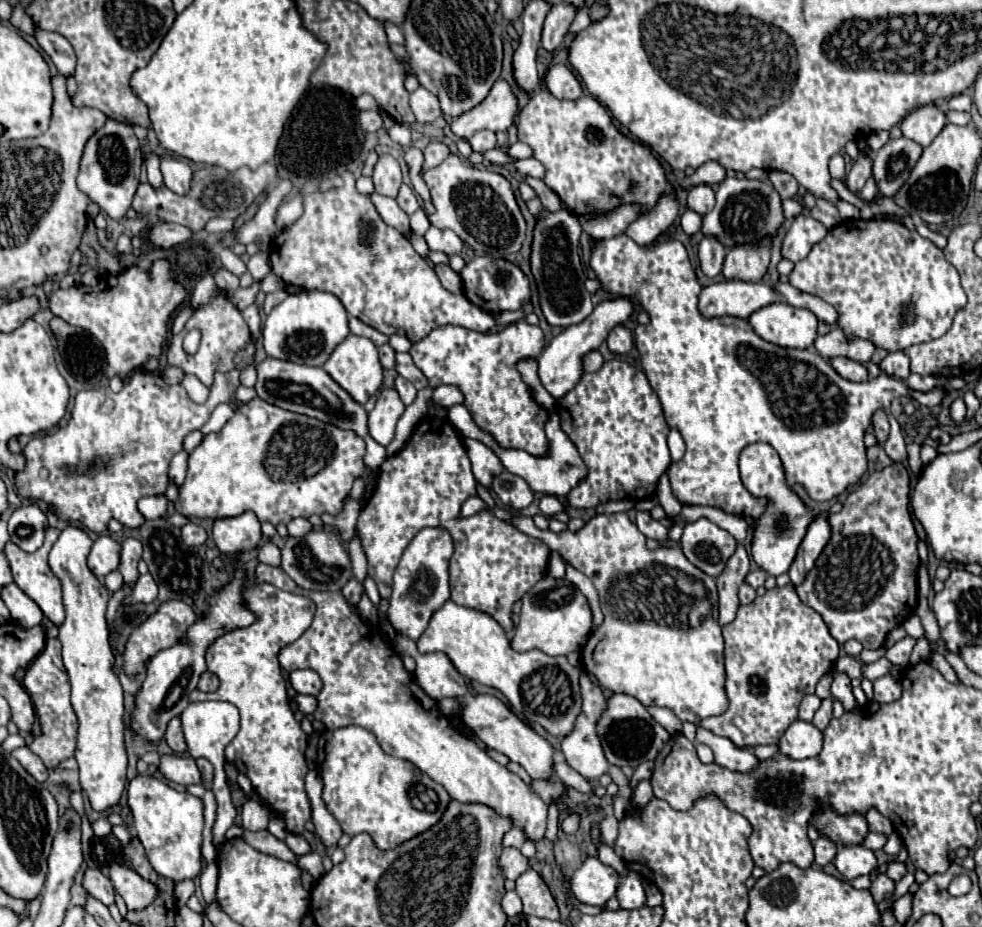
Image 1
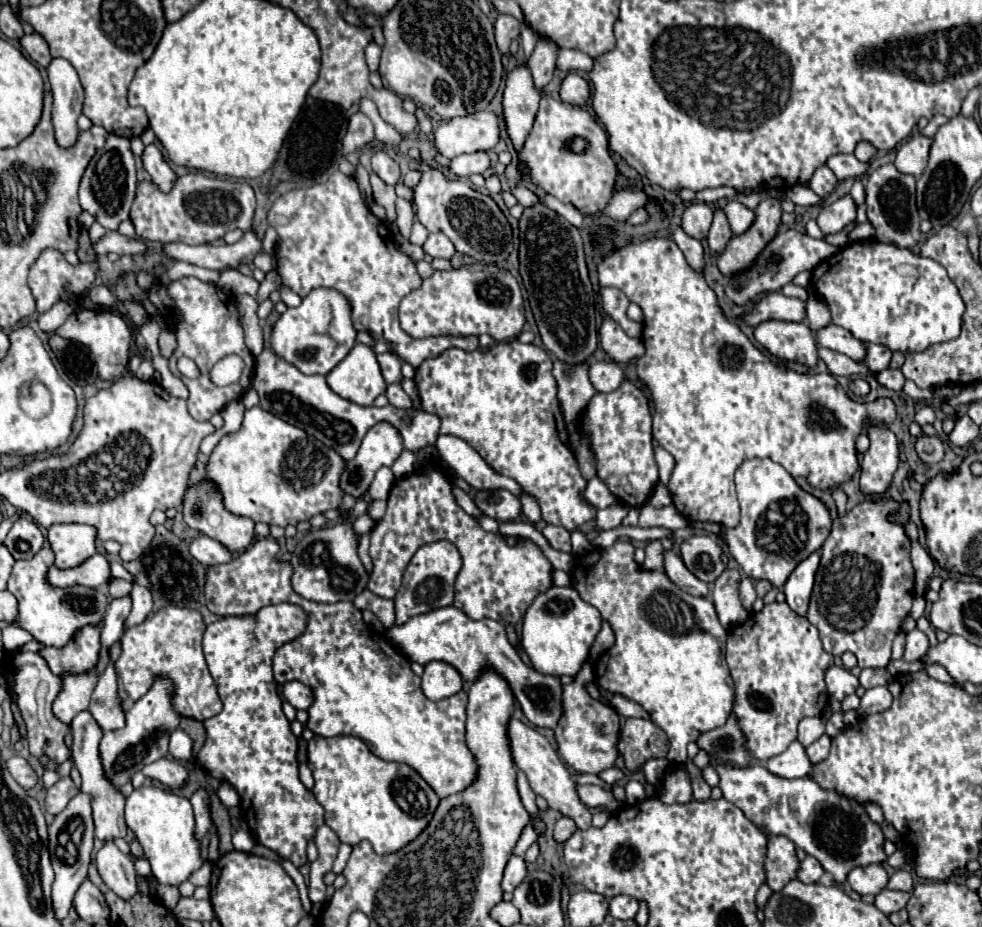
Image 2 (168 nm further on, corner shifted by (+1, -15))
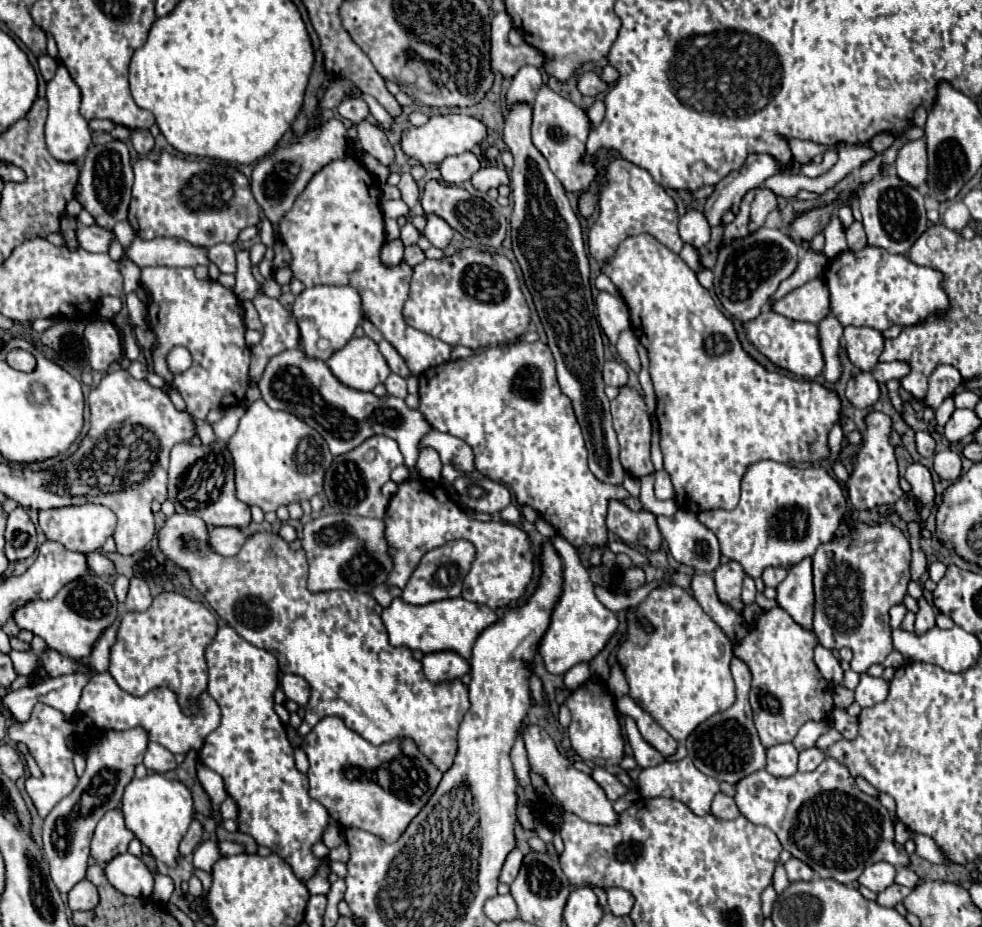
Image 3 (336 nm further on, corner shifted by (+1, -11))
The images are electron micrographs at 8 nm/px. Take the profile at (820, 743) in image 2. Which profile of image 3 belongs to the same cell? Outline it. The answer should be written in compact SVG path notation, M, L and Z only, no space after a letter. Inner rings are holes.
M808 748L804 752L800 752L800 760L798 760L798 772L814 772L820 764L820 760L824 760L824 752L820 748Z

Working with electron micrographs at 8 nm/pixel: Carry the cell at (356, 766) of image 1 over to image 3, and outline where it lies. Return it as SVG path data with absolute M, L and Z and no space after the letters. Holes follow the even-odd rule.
M338 716L322 718L310 730L310 734L304 738L302 750L306 752L308 762L310 762L310 770L308 770L310 796L314 800L318 800L320 804L324 804L328 808L330 816L342 828L346 828L346 826L362 828L374 836L380 836L386 842L394 842L400 838L404 828L420 812L420 808L428 802L428 798L436 790L438 782L442 780L442 772L418 750L414 740L398 738L398 740L374 746L374 744L366 742L360 734L350 730L344 724L344 720Z

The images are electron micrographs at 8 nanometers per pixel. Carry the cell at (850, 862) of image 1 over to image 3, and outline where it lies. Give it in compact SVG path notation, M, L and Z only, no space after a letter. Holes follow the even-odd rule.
M876 862L862 872L858 882L874 892L882 892L894 884L894 878L896 878L896 868L890 862Z

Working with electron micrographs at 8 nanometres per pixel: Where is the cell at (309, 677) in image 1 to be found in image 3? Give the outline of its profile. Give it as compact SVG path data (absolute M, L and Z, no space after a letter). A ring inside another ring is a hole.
M284 674L282 678L282 690L288 700L294 700L300 706L306 706L310 698L310 686L302 676L296 674Z

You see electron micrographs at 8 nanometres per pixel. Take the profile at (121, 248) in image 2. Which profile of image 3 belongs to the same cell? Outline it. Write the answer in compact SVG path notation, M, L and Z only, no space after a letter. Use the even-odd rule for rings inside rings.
M88 226L88 228L78 228L76 230L76 238L78 238L78 246L84 248L86 252L108 252L108 246L114 238L114 234L110 230L104 228L96 228Z

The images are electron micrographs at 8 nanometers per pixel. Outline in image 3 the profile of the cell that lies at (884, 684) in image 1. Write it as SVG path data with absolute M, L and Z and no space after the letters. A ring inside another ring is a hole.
M860 674L860 684L854 690L856 702L862 708L882 702L888 696L888 682L882 678L874 678L870 674Z

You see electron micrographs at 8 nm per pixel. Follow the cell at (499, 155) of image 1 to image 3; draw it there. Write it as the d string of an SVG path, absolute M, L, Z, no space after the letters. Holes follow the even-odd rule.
M542 86L534 104L532 104L532 142L548 160L556 178L564 184L566 192L582 192L596 178L594 162L580 162L590 132L590 120L584 110L574 106L570 100L552 92L548 86Z

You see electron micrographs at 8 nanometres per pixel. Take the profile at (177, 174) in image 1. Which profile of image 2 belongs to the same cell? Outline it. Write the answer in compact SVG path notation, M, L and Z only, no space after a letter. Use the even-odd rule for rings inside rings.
M150 144L146 146L144 154L142 154L142 160L144 160L144 168L148 170L148 174L152 176L152 182L162 190L162 192L170 192L178 180L178 176L174 174L174 170L166 164L166 160L162 158L160 150Z

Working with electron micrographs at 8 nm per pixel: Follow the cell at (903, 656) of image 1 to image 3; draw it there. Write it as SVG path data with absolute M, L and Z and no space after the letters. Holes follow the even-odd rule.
M922 596L918 598L918 612L916 612L916 632L926 632L928 628L934 628L934 608L928 604L928 600Z

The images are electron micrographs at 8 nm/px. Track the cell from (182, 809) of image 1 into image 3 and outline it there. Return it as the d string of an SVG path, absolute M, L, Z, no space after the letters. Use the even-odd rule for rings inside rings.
M158 772L144 778L134 778L124 790L122 814L126 820L126 828L132 830L146 848L150 848L150 854L156 860L164 862L166 866L176 866L178 844L184 838L194 816L192 794L182 782L168 780Z

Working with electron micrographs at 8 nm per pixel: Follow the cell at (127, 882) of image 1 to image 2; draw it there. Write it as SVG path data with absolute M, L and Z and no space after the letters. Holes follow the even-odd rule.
M112 840L104 842L104 846L96 852L96 868L104 884L122 900L130 900L138 892L132 856L122 854Z

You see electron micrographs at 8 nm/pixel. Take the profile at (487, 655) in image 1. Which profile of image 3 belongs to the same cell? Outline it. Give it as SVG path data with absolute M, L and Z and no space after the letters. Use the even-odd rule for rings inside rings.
M394 598L390 606L382 610L382 622L388 632L392 646L408 646L412 650L422 650L424 654L440 652L440 650L454 650L462 658L470 658L472 646L482 630L492 626L498 620L496 612L486 604L468 602L464 598L452 600L438 600L424 606L414 606L404 602L402 598Z

